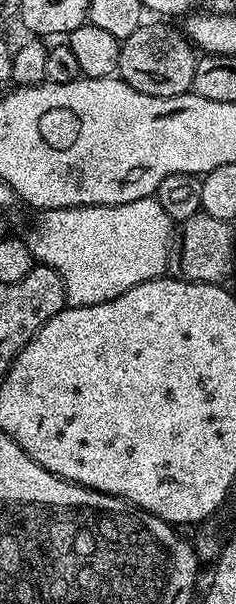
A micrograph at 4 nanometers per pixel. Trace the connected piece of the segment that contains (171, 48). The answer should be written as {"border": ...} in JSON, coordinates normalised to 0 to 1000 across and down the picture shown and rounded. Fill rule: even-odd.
{"border":[[[648,33],[606,40],[513,71],[496,123],[572,152],[623,152],[623,159],[720,162],[797,156],[818,147],[818,127],[835,111],[839,84],[784,61],[780,48],[712,43],[712,35]]]}

